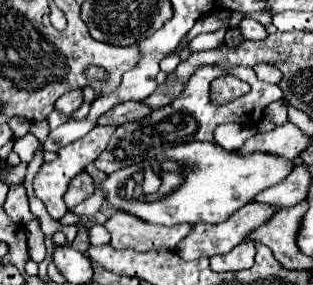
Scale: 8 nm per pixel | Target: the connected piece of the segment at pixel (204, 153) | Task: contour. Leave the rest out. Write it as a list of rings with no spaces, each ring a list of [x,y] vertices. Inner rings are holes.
[[[189,141],[185,145],[177,145],[173,149],[167,149],[163,153],[165,159],[173,159],[183,165],[183,185],[177,187],[171,195],[161,197],[157,201],[137,201],[125,197],[125,183],[131,179],[135,171],[139,171],[139,165],[127,167],[125,171],[111,173],[103,183],[103,191],[109,199],[109,203],[121,211],[133,213],[139,219],[145,219],[149,223],[157,225],[179,225],[179,223],[221,223],[229,215],[233,215],[241,205],[247,205],[253,201],[257,193],[261,193],[267,187],[277,185],[283,181],[291,169],[293,161],[285,161],[285,157],[271,157],[269,153],[237,153],[227,151],[217,143],[211,141]],[[223,157],[223,173],[217,173],[217,159]]]

